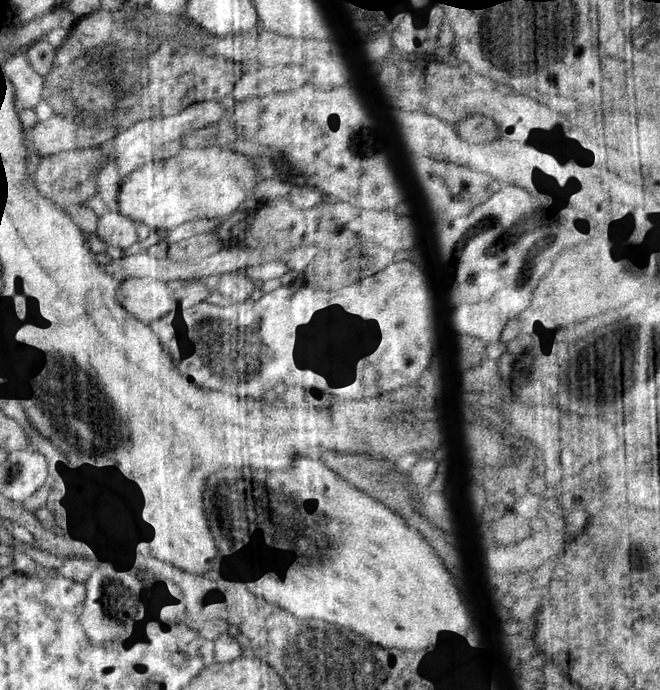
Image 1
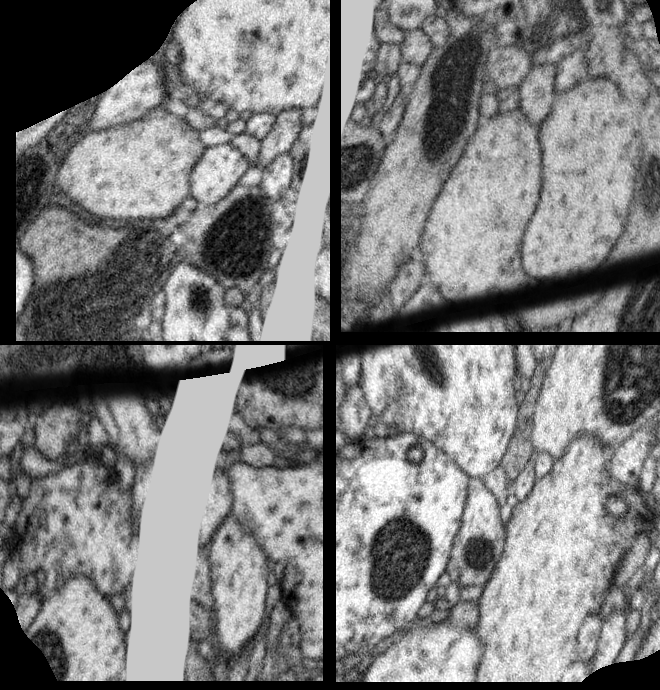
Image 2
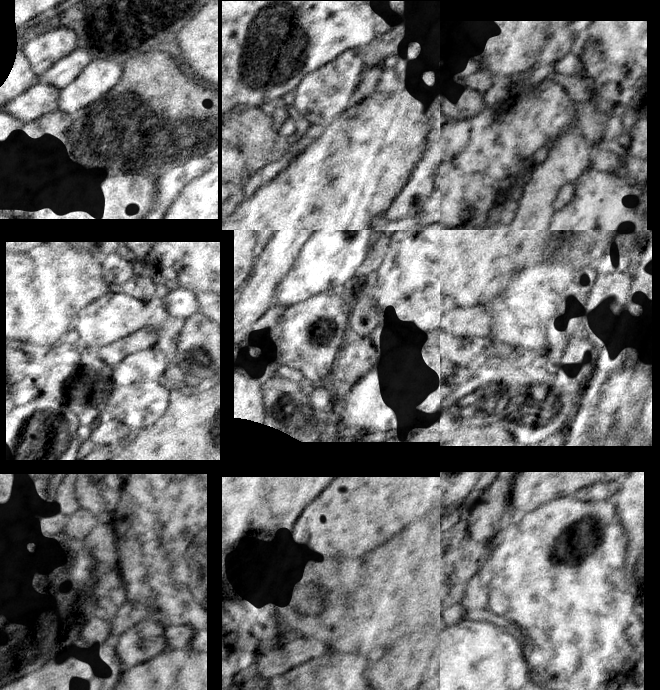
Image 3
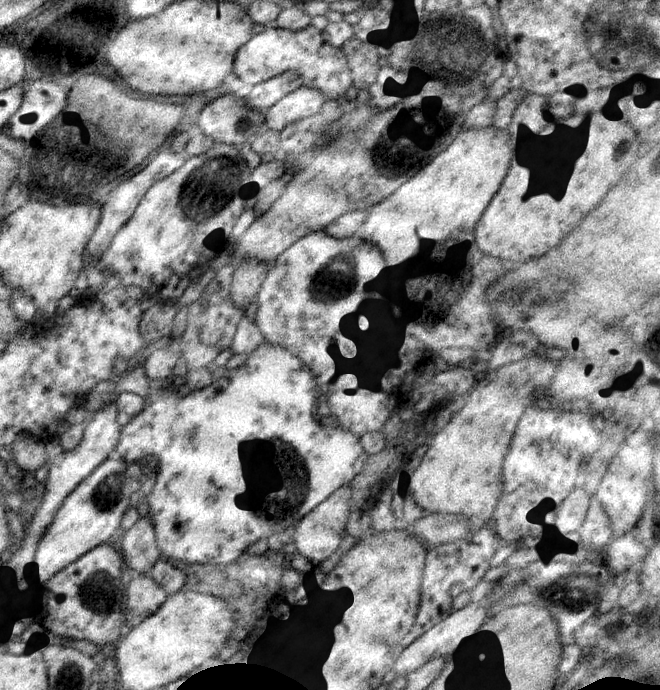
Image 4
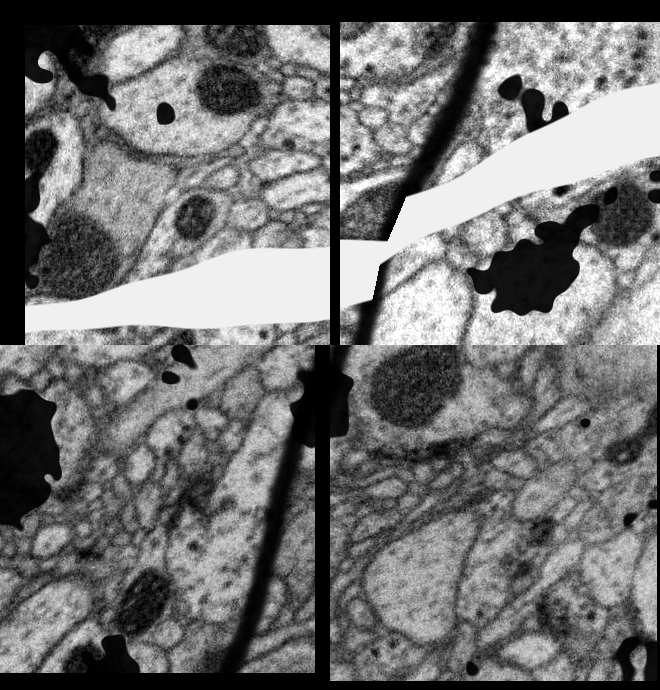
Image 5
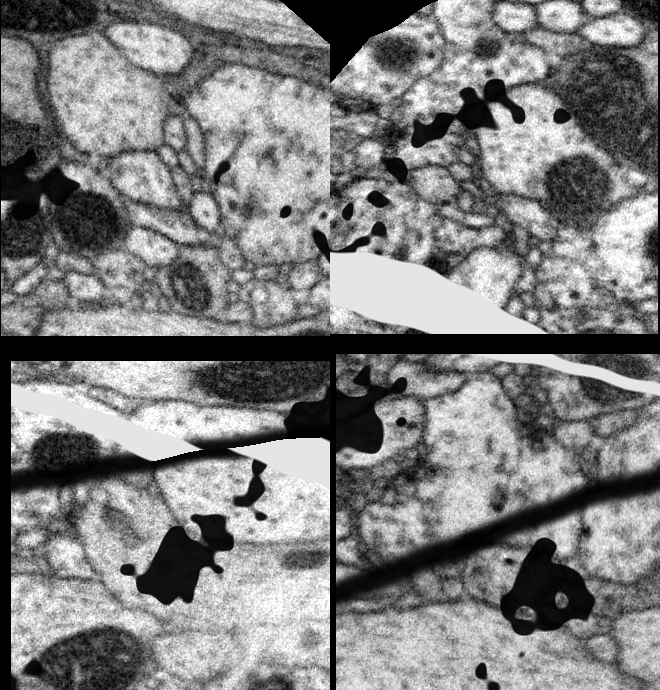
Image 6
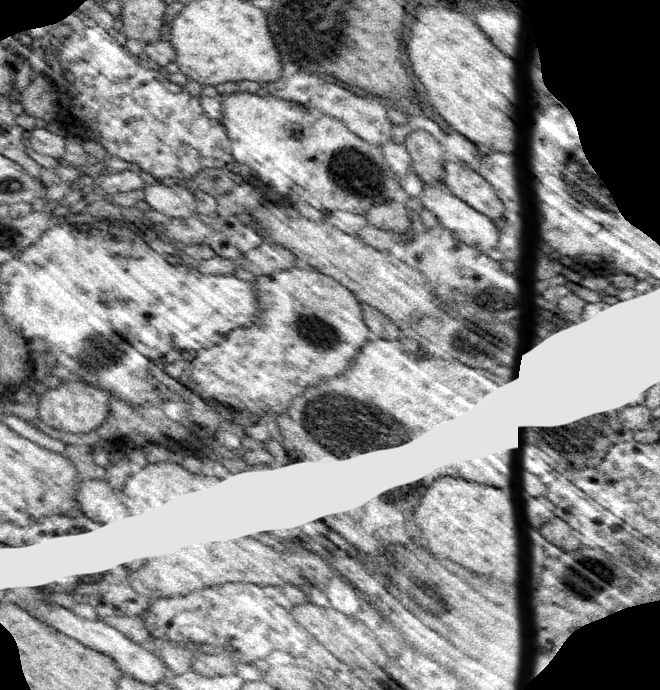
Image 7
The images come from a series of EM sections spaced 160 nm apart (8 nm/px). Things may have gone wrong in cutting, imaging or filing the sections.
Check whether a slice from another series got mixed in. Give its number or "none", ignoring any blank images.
1

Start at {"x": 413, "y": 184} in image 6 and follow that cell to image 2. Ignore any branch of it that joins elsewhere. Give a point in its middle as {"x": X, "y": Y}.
{"x": 55, "y": 432}

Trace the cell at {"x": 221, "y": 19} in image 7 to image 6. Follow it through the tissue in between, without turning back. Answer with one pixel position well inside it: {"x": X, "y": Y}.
{"x": 528, "y": 140}

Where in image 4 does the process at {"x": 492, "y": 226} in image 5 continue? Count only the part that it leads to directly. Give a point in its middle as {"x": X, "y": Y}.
{"x": 532, "y": 116}

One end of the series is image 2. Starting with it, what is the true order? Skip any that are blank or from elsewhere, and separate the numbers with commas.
2, 6, 3, 4, 7, 5

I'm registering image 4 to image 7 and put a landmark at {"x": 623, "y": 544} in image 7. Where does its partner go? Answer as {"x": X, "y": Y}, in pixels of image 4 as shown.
{"x": 609, "y": 48}

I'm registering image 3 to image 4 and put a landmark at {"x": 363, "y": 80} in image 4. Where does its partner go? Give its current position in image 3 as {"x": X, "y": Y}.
{"x": 198, "y": 355}

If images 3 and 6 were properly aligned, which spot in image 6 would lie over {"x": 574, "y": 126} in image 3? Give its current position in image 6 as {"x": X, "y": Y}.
{"x": 496, "y": 271}

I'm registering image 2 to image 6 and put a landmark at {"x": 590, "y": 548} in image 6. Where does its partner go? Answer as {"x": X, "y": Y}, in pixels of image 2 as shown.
{"x": 480, "y": 460}

